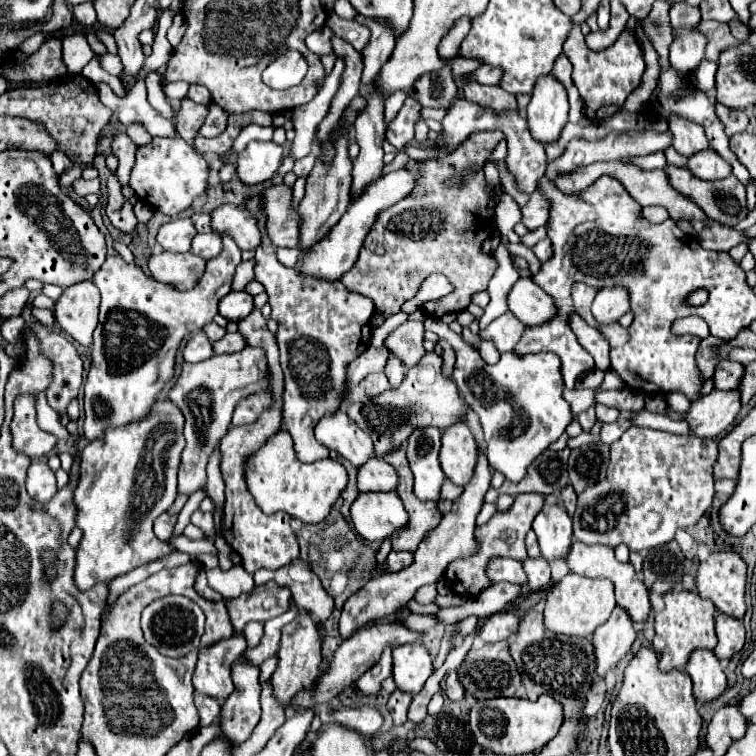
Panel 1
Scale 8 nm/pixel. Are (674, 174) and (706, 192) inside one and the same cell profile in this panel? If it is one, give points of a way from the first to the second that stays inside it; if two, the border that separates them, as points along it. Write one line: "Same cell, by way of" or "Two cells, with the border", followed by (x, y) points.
Same cell, by way of (693, 185)

